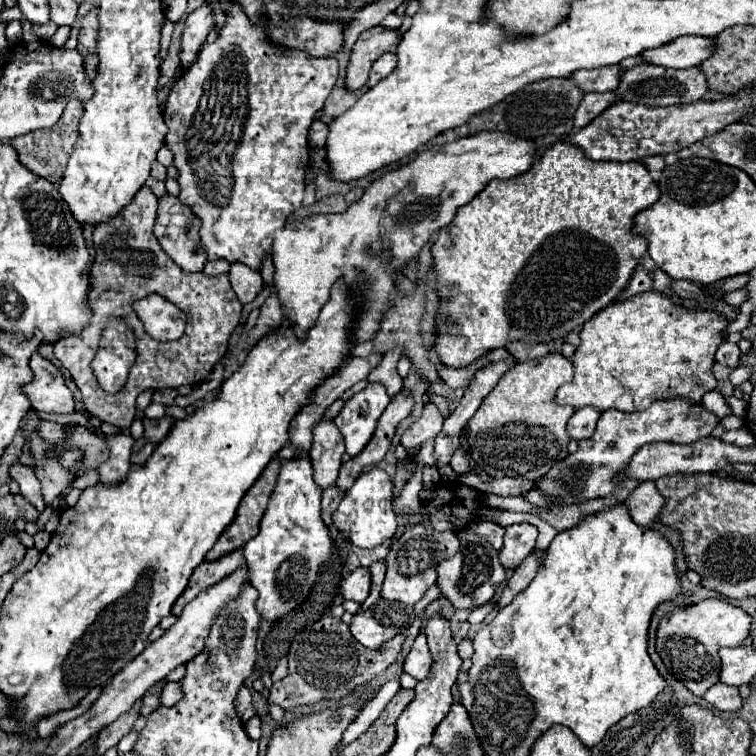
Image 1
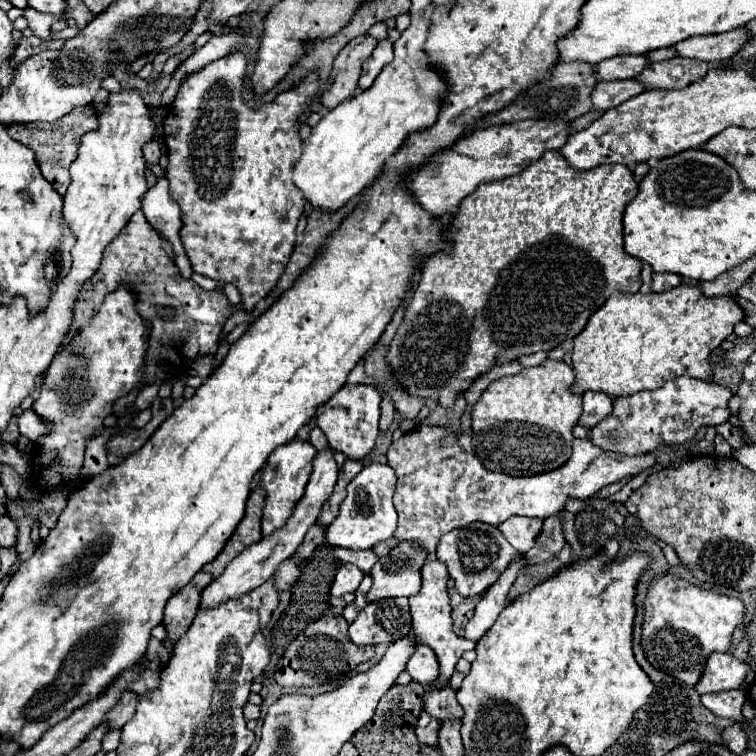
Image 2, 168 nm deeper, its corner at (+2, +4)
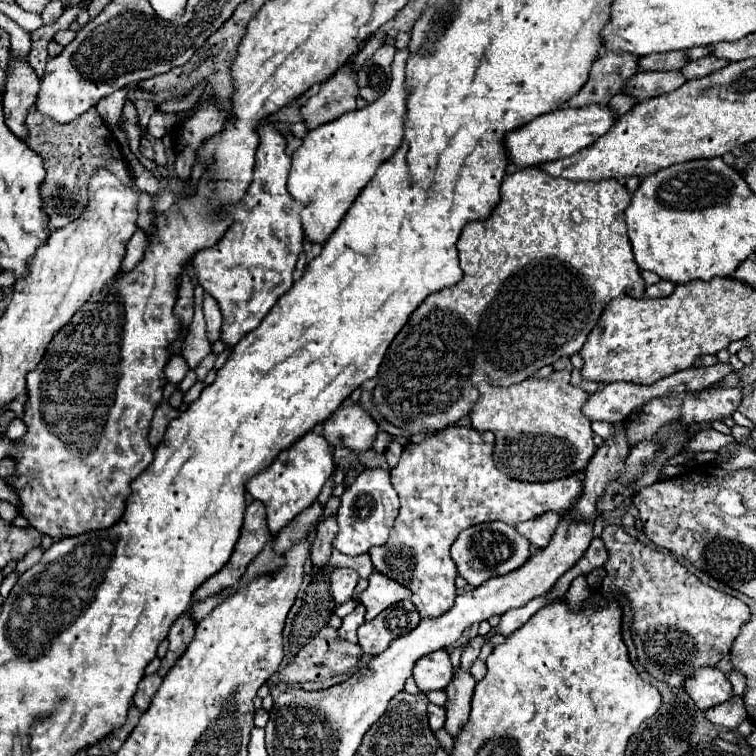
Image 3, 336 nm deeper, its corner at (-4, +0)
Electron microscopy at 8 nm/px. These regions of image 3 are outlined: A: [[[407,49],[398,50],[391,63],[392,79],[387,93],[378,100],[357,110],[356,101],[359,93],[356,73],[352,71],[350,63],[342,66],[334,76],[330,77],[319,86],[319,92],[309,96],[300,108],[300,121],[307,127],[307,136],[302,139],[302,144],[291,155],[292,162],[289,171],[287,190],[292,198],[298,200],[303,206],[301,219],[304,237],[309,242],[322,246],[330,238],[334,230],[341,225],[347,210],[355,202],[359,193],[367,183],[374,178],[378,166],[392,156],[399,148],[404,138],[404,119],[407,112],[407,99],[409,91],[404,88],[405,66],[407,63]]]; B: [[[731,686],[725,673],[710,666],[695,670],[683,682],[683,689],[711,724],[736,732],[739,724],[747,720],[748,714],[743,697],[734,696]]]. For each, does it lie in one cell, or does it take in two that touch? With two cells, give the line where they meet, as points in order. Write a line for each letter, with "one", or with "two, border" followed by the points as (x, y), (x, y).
A: two, border (356, 109), (347, 111), (339, 117), (318, 125), (309, 131)
B: two, border (733, 696), (718, 704), (704, 712)

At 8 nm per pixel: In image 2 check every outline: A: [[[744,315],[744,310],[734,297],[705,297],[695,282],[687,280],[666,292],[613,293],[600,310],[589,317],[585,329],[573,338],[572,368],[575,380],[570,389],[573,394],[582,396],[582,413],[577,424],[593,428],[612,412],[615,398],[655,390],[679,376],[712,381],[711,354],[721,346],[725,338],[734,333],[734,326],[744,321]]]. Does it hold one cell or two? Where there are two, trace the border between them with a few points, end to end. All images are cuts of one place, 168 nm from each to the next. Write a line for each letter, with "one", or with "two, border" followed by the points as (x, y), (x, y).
A: two, border (581, 395), (586, 391), (592, 390), (608, 393), (614, 398)

